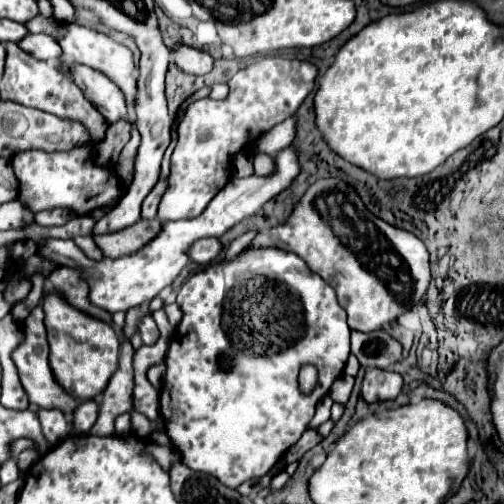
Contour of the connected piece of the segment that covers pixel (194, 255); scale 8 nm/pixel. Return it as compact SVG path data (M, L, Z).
M199 239L187 249L187 257L199 265L207 265L219 257L221 243L217 239Z

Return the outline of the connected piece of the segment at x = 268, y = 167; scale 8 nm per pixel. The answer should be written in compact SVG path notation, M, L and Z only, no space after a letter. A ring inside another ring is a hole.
M257 153L253 157L253 165L255 165L255 175L269 175L269 173L273 173L273 157L269 157L265 153Z

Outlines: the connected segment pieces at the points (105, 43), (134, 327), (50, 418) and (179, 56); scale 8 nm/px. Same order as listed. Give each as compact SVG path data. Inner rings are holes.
M65 25L65 35L61 37L59 45L61 45L63 55L65 55L67 61L81 63L81 65L87 65L87 67L93 67L93 69L105 73L123 91L123 95L127 95L127 107L133 109L133 105L135 105L135 89L137 89L135 63L133 63L133 53L125 45L113 41L105 33L99 33L95 29L81 27L81 25Z
M139 307L137 309L131 309L127 315L125 315L125 325L123 325L123 337L127 341L131 341L131 337L139 331L139 319L149 313L149 311L141 311Z
M39 409L39 421L43 437L51 447L69 435L69 423L59 409Z
M175 45L175 63L189 75L205 75L213 69L215 59L209 53L187 45Z

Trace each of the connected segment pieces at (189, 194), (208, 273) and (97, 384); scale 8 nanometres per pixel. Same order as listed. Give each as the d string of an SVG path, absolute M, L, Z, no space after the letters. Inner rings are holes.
M269 55L237 71L227 83L229 95L223 101L207 97L191 103L177 127L179 139L171 155L169 187L159 203L157 219L177 221L201 215L209 201L233 177L235 155L251 149L259 135L293 115L313 91L317 73L317 67L309 61Z
M247 247L239 255L235 255L229 261L217 261L207 265L205 269L193 273L183 287L177 293L177 305L183 311L183 319L177 325L177 331L173 335L173 341L169 345L169 351L165 355L165 365L167 365L167 375L163 389L159 393L159 411L161 417L165 419L165 433L169 435L173 447L181 453L181 463L191 467L193 471L213 475L219 479L223 485L237 489L241 483L253 477L263 477L281 457L287 447L293 447L303 431L309 427L317 403L329 393L333 381L343 373L345 361L349 357L349 335L351 329L347 325L347 315L345 309L337 303L335 291L331 285L327 285L319 275L315 275L301 257L297 257L291 251L283 251L279 247ZM303 365L313 365L317 369L317 387L311 393L301 393L299 389L299 369Z
M49 291L41 305L45 311L45 327L51 347L49 363L57 381L67 389L67 393L81 401L97 399L117 369L119 339L113 327L71 307L57 291Z

